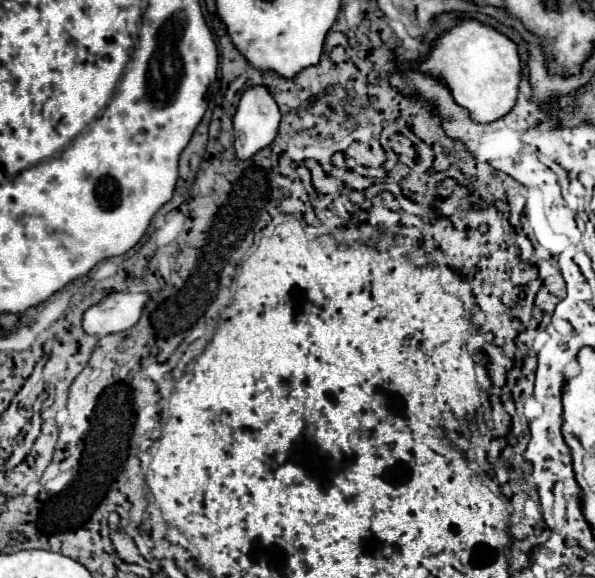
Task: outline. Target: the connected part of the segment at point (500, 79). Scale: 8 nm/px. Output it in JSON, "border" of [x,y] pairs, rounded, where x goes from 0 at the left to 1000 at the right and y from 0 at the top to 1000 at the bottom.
{"border":[[[768,33],[768,40],[745,54],[728,74],[721,92],[691,109],[694,123],[741,137],[758,157],[761,175],[788,192],[788,202],[802,213],[829,213],[852,199],[866,175],[876,140],[876,102],[869,74],[825,43],[802,33]]]}

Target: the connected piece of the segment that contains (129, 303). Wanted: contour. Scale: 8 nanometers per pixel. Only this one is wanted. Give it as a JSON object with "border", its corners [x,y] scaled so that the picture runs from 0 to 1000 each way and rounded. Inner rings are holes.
{"border":[[[183,507],[139,545],[139,569],[150,580],[183,580],[220,569],[247,524],[247,507]]]}

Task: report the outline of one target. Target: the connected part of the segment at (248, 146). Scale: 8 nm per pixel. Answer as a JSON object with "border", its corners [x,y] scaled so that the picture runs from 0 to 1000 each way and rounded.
{"border":[[[445,151],[415,154],[392,199],[392,254],[398,275],[418,275],[449,254],[469,223],[472,196],[462,171]]]}

